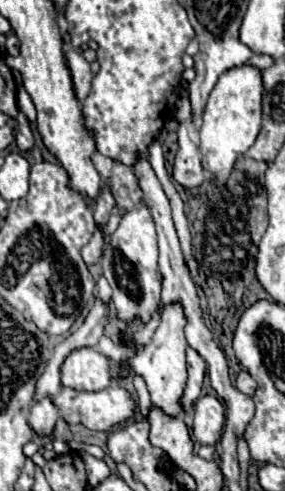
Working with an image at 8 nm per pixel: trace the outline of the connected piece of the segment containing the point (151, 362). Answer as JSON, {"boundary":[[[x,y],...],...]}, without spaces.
{"boundary":[[[169,303],[163,307],[161,311],[161,323],[151,339],[151,343],[143,349],[143,351],[127,351],[123,345],[115,345],[109,337],[101,337],[99,341],[99,351],[105,353],[109,359],[113,361],[123,361],[125,365],[129,365],[135,373],[139,373],[145,383],[147,389],[151,393],[151,401],[153,405],[161,407],[167,415],[179,415],[179,397],[183,393],[183,385],[187,381],[187,371],[185,371],[185,347],[187,347],[187,339],[185,339],[185,329],[187,319],[185,319],[185,311],[181,303]]]}

